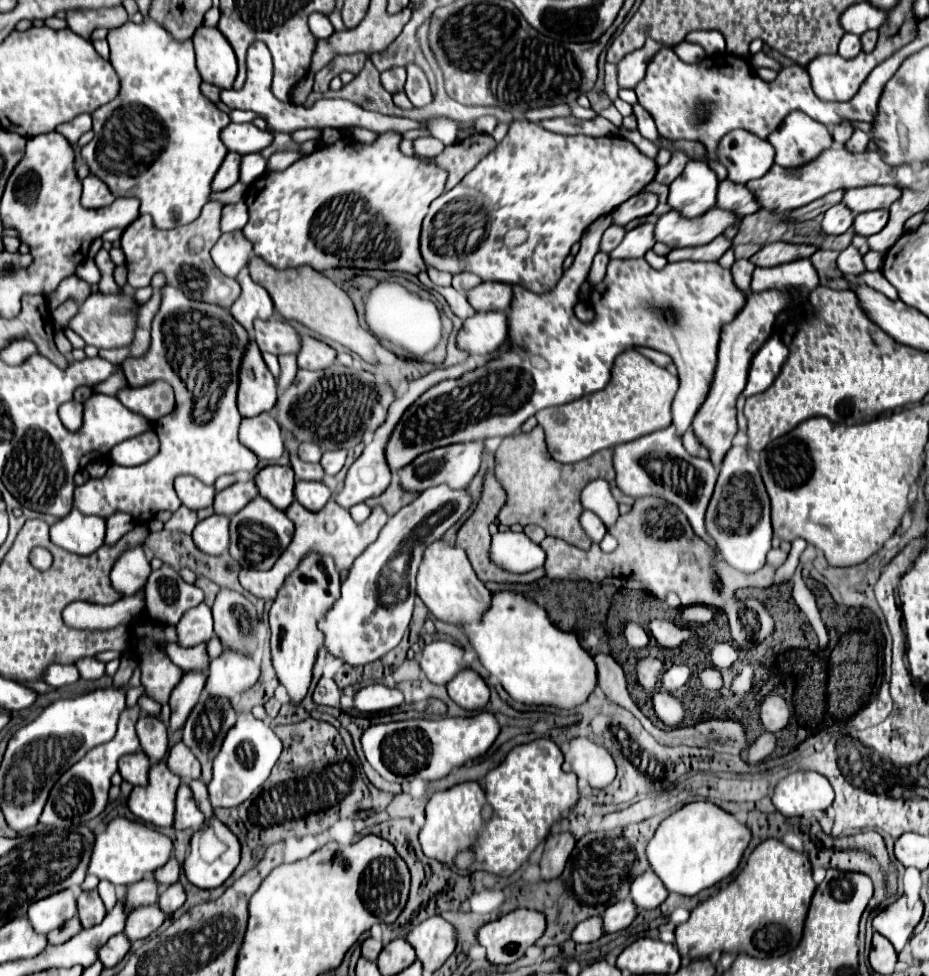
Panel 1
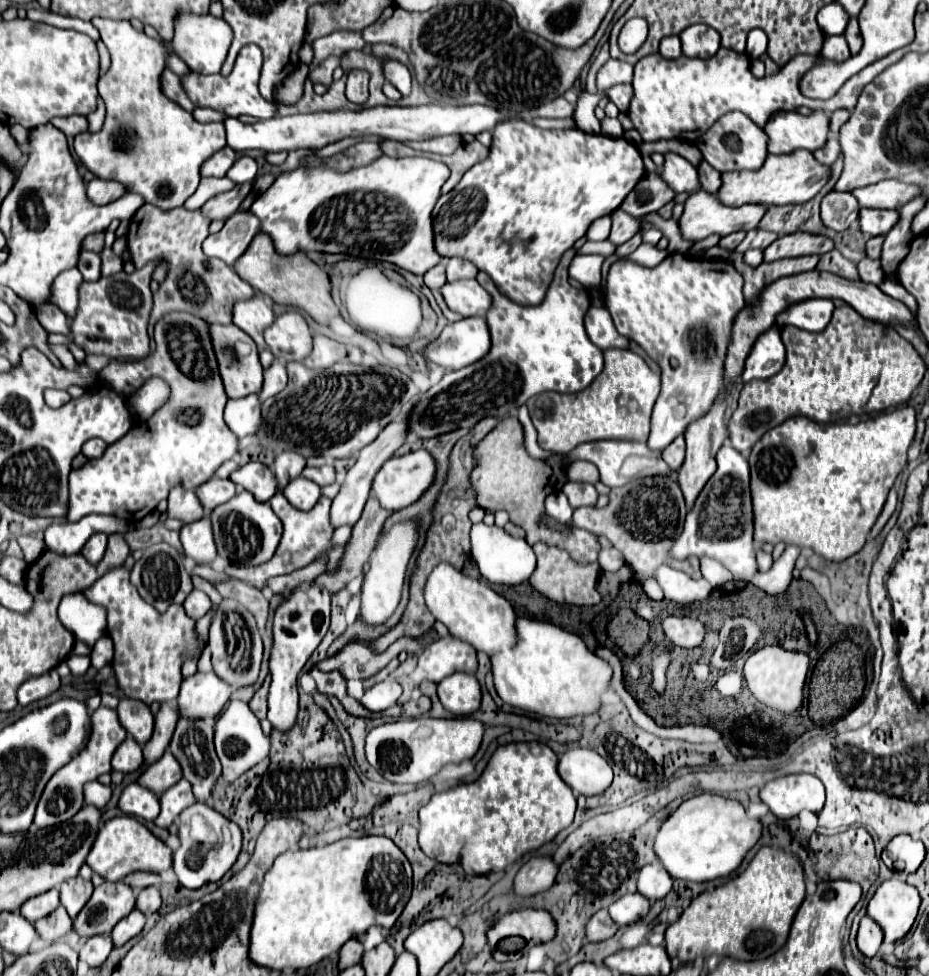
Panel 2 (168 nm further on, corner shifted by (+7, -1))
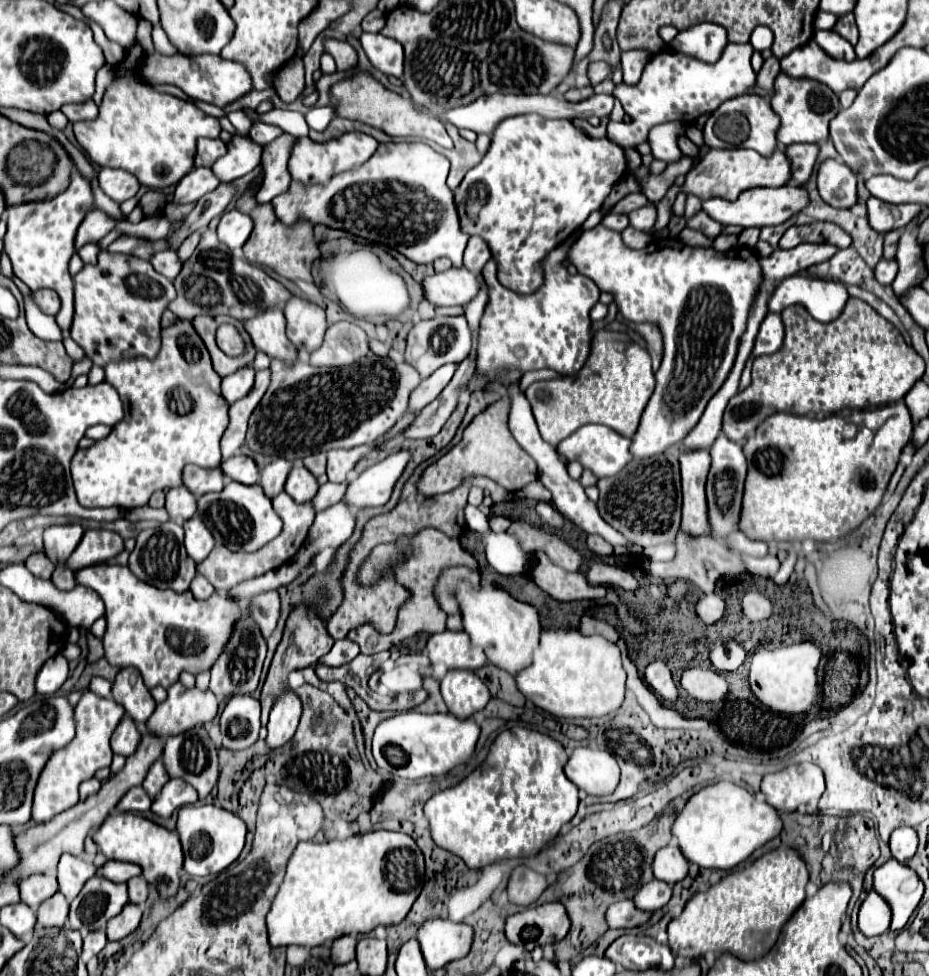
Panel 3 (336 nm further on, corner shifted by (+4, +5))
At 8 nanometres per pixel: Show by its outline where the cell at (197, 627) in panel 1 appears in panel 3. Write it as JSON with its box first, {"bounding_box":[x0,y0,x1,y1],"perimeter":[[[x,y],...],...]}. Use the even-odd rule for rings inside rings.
{"bounding_box":[190,575,216,601],"perimeter":[[[196,575],[196,579],[192,581],[192,585],[190,585],[190,591],[192,591],[192,595],[194,595],[194,599],[198,599],[198,601],[204,601],[204,599],[208,599],[216,589],[202,577],[202,575]]]}

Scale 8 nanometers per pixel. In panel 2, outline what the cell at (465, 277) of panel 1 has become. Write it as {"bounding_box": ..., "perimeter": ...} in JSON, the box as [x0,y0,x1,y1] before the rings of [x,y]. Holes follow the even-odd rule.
{"bounding_box":[447,257,477,281],"perimeter":[[[453,257],[447,263],[447,281],[457,281],[457,279],[473,279],[477,275],[477,267],[463,259],[463,257]]]}

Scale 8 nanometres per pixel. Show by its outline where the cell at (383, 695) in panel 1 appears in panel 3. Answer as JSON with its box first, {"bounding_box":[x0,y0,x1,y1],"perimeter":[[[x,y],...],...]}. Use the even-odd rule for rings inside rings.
{"bounding_box":[378,667,422,693],"perimeter":[[[394,667],[392,671],[384,673],[380,683],[378,683],[378,691],[380,693],[412,693],[416,689],[422,687],[422,677],[420,673],[414,673],[410,667]]]}

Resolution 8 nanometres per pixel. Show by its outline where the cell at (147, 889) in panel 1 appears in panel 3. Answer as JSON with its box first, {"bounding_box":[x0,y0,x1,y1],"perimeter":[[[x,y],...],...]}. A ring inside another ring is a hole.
{"bounding_box":[68,875,126,931],"perimeter":[[[94,875],[86,881],[82,893],[72,901],[68,925],[78,931],[106,929],[106,923],[116,917],[126,903],[126,883],[112,883],[100,875]]]}

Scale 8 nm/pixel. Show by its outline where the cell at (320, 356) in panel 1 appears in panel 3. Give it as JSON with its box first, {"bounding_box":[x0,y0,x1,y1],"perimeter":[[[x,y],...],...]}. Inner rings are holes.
{"bounding_box":[310,321,368,367],"perimeter":[[[340,321],[328,327],[324,343],[310,355],[310,363],[316,367],[350,365],[368,353],[368,337],[354,323]]]}

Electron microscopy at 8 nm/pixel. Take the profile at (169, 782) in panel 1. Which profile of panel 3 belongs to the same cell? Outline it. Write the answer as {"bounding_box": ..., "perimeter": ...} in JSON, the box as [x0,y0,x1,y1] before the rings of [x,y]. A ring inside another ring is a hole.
{"bounding_box":[118,787,152,811],"perimeter":[[[132,787],[118,803],[120,811],[148,811],[152,805],[152,799],[144,791],[144,787]]]}

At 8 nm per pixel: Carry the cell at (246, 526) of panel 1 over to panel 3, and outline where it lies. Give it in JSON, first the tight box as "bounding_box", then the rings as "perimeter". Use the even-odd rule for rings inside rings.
{"bounding_box":[198,481,282,551],"perimeter":[[[228,481],[224,491],[198,497],[198,515],[210,529],[214,539],[226,545],[230,551],[258,551],[282,531],[282,519],[272,509],[270,499],[264,495],[260,485],[242,485]]]}

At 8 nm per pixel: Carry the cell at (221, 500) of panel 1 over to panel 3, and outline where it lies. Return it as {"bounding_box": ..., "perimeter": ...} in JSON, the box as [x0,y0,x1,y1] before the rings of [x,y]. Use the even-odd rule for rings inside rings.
{"bounding_box":[184,465,226,497],"perimeter":[[[188,465],[184,469],[184,485],[198,497],[212,491],[222,491],[226,485],[226,475],[220,467],[214,469],[202,469],[196,465]]]}

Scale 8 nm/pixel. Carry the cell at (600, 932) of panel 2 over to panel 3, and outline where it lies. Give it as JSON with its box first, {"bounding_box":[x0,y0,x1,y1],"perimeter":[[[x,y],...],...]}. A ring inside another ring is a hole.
{"bounding_box":[606,899,650,929],"perimeter":[[[624,899],[624,901],[616,901],[608,907],[606,911],[606,923],[608,929],[628,929],[628,927],[638,927],[642,923],[646,923],[650,917],[650,913],[638,911],[634,907],[632,901]]]}

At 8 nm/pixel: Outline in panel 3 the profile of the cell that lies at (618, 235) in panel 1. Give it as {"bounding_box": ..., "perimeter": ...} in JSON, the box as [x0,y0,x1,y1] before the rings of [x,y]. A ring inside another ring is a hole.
{"bounding_box":[628,205,656,231],"perimeter":[[[656,205],[634,209],[628,213],[628,219],[630,219],[630,227],[638,231],[650,231],[656,221]]]}

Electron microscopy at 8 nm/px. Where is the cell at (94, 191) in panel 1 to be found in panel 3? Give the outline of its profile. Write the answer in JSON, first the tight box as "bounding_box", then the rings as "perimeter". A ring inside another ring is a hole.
{"bounding_box":[98,167,140,203],"perimeter":[[[104,167],[104,169],[100,169],[98,179],[100,179],[102,191],[110,199],[114,199],[116,203],[122,203],[122,201],[134,197],[136,191],[140,189],[138,179],[132,173],[124,171],[124,169],[108,169],[108,167]]]}

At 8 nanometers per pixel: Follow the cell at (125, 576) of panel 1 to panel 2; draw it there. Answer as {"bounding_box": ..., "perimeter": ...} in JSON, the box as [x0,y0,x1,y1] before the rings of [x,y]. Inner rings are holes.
{"bounding_box":[81,567,203,705],"perimeter":[[[125,567],[113,569],[81,593],[107,611],[107,635],[115,645],[111,667],[119,689],[127,697],[141,699],[147,705],[153,701],[175,701],[181,685],[181,665],[187,657],[199,657],[203,651],[195,631],[195,619],[185,613],[183,605],[171,605],[165,613],[159,613],[153,605],[145,603],[129,583],[129,569]]]}

